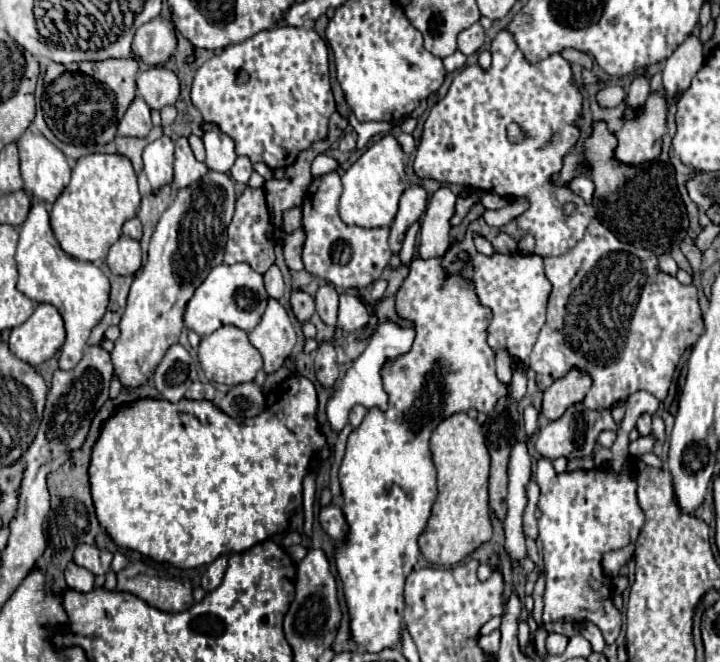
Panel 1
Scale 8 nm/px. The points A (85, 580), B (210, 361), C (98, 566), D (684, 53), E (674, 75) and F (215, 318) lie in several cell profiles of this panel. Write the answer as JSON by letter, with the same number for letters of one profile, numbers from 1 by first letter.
{"A":1,"B":2,"C":3,"D":4,"E":4,"F":5}

